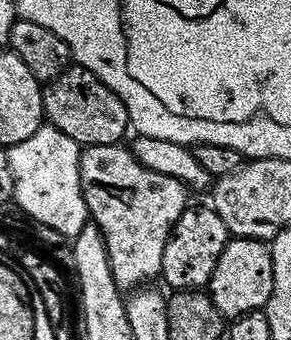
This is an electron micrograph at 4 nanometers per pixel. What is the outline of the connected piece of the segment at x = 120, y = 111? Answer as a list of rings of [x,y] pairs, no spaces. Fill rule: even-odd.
[[[79,64],[72,68],[58,73],[44,86],[46,122],[63,131],[63,135],[75,139],[75,143],[82,147],[124,142],[125,132],[131,129],[125,104],[98,77],[91,75],[91,71]]]

